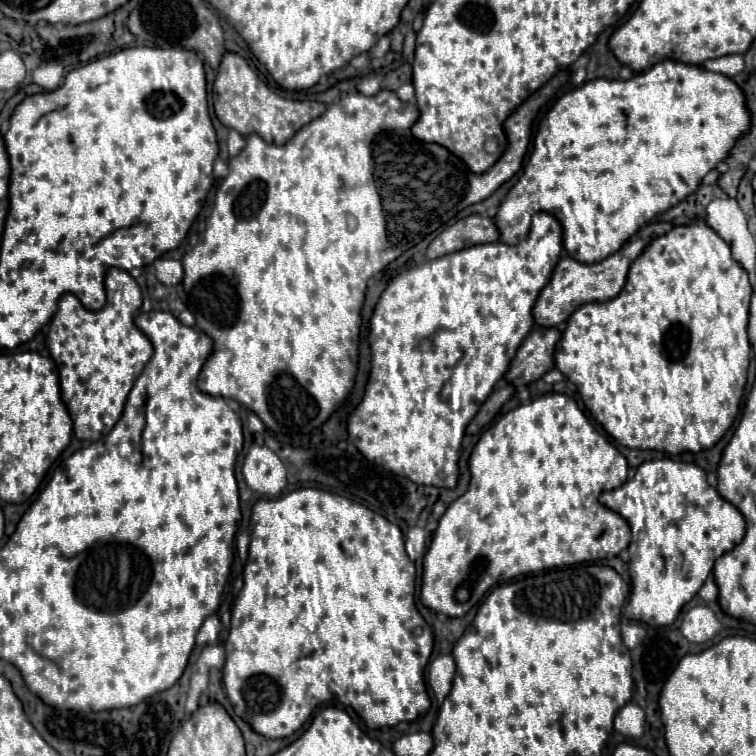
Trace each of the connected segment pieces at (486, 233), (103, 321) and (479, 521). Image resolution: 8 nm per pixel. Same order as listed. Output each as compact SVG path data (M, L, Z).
M470 215L460 219L458 223L446 227L426 251L426 259L438 259L450 251L460 251L462 247L478 245L478 243L494 243L498 241L498 229L494 219L482 215Z
M118 267L106 272L106 304L98 311L88 311L66 293L50 323L47 345L60 377L62 401L74 421L74 435L82 441L98 441L112 431L122 415L126 397L152 357L152 343L134 325L134 315L142 305L142 293L134 277Z
M548 393L502 415L474 445L468 467L468 491L446 509L424 555L420 601L438 613L462 617L492 585L550 567L616 557L631 542L626 519L598 501L604 489L616 489L626 483L626 457L594 429L578 403L568 395Z

